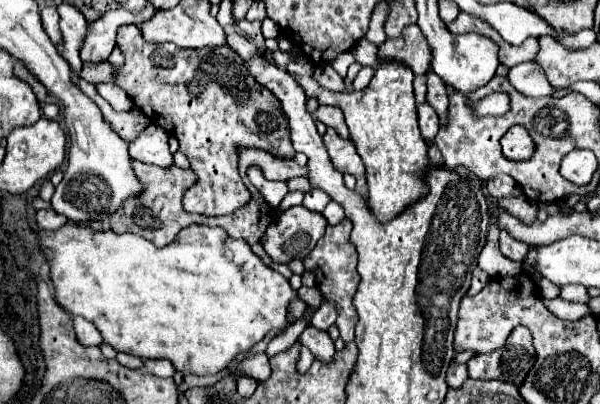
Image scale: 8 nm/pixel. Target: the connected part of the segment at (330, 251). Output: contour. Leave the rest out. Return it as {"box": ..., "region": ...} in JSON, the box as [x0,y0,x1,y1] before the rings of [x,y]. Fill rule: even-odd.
{"box":[303,218,359,342],"region":[[[349,218],[341,220],[335,226],[327,226],[323,238],[303,260],[305,270],[315,274],[315,282],[317,282],[323,302],[333,302],[337,308],[335,326],[339,328],[343,342],[353,342],[353,332],[355,332],[355,324],[357,324],[357,312],[355,312],[351,300],[353,300],[353,292],[357,290],[357,284],[359,284],[359,274],[357,274],[357,250],[353,246],[353,242],[349,240],[351,230],[353,230],[353,224]]]}

